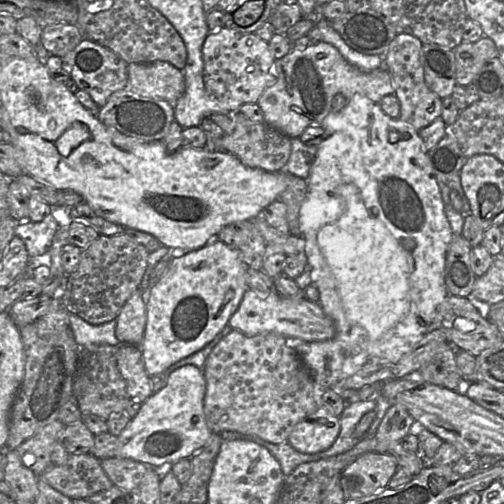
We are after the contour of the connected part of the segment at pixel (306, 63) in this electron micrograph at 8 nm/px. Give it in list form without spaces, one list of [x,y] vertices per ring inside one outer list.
[[[324,41],[309,44],[303,50],[291,50],[284,57],[276,59],[272,67],[272,75],[275,77],[275,82],[263,91],[257,104],[263,112],[263,122],[290,139],[299,138],[309,126],[321,126],[324,118],[331,112],[333,98],[339,93],[347,98],[347,102],[358,93],[375,103],[380,103],[384,96],[395,93],[392,77],[384,66],[369,72],[362,71],[349,64],[333,45]]]

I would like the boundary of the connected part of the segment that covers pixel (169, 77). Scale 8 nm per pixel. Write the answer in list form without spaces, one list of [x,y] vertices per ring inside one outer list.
[[[164,61],[127,65],[127,86],[133,92],[175,103],[185,91],[181,70]]]

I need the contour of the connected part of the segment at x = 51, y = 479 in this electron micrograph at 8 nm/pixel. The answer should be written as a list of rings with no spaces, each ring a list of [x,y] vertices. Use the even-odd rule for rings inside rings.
[[[91,453],[70,454],[64,465],[52,465],[40,475],[40,478],[70,499],[88,499],[90,496],[113,486],[101,466],[101,460]]]

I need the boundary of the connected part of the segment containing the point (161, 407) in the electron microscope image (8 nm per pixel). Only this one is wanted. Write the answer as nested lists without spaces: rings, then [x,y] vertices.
[[[186,365],[174,370],[169,374],[166,385],[142,403],[139,412],[118,436],[119,447],[117,457],[114,458],[127,458],[155,468],[169,467],[181,459],[190,459],[207,444],[213,434],[208,428],[204,413],[205,394],[206,379],[202,369]]]

